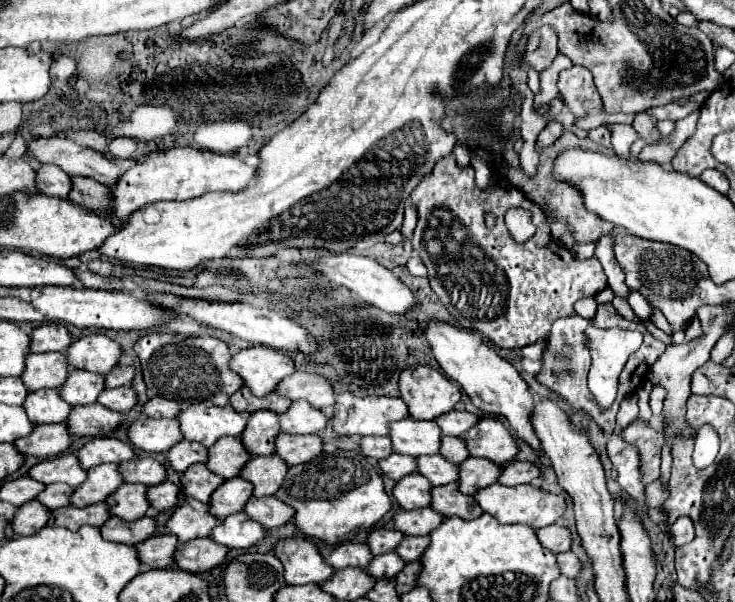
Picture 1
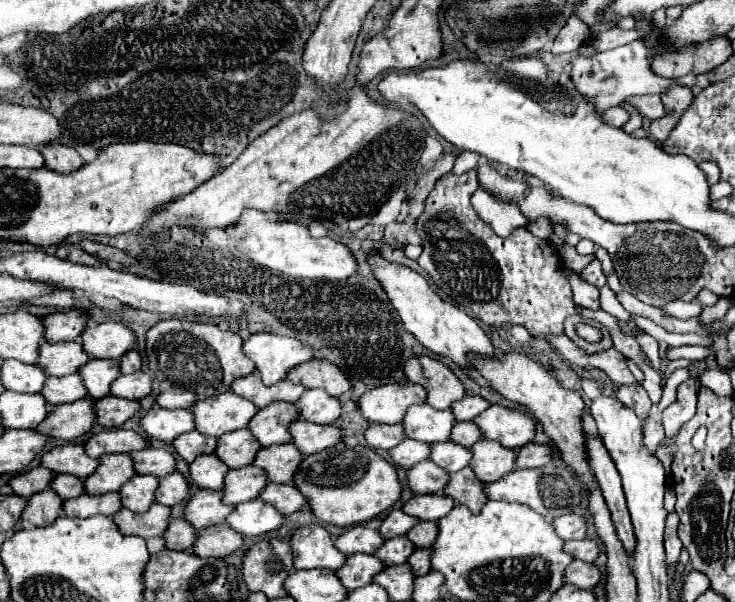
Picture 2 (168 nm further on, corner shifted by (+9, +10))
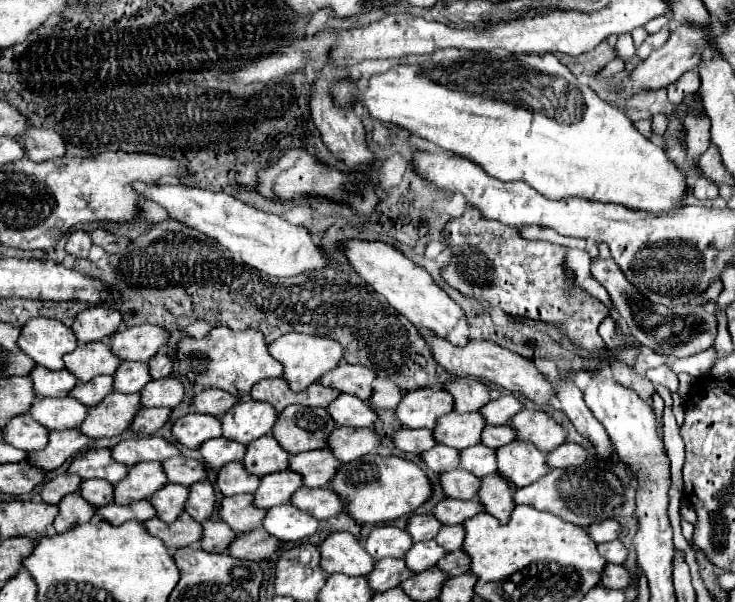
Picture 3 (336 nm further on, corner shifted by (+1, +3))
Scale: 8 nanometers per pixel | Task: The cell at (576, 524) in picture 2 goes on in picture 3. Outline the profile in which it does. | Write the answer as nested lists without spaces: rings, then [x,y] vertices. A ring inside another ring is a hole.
[[[607,519],[607,521],[601,521],[601,523],[587,527],[587,531],[589,531],[589,537],[595,543],[605,543],[605,541],[613,541],[613,539],[619,537],[621,523],[615,521],[615,519]]]

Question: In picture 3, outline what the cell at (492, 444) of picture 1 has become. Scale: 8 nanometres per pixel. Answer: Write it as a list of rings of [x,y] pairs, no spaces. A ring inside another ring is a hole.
[[[523,409],[517,413],[517,417],[509,421],[509,425],[517,431],[517,439],[531,441],[533,445],[537,445],[537,449],[543,449],[545,453],[557,449],[567,439],[567,429],[545,411]]]

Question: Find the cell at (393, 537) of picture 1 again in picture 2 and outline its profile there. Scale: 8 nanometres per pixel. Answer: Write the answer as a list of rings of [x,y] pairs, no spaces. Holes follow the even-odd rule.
[[[391,510],[385,518],[383,518],[383,522],[381,522],[381,526],[379,526],[379,534],[381,534],[381,538],[385,538],[385,540],[389,540],[389,538],[395,538],[395,536],[403,536],[403,534],[407,534],[411,528],[413,528],[413,524],[417,524],[419,520],[415,518],[415,516],[409,516],[409,514],[405,514],[405,512],[401,512],[401,510]]]

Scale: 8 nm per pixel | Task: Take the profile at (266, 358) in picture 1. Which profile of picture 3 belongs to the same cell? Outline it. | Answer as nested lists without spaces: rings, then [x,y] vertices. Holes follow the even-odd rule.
[[[289,333],[279,339],[275,339],[269,345],[269,353],[285,365],[285,379],[289,381],[289,387],[293,391],[305,391],[311,383],[317,383],[321,375],[335,369],[339,361],[343,359],[343,347],[341,343],[329,339],[329,337],[317,337],[317,335],[303,335],[303,333]]]

